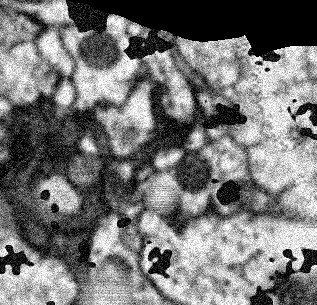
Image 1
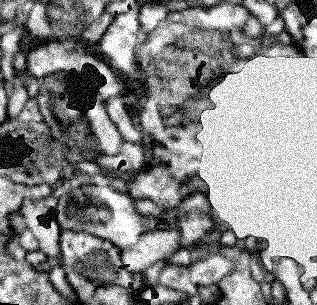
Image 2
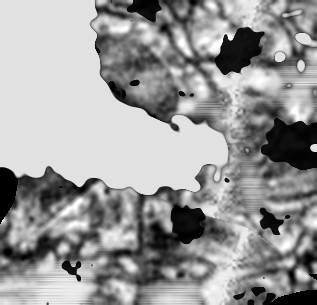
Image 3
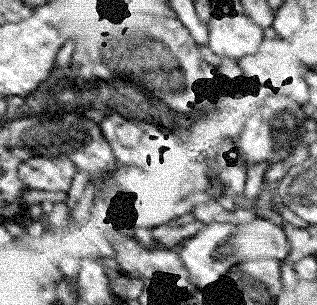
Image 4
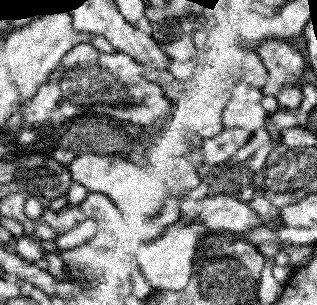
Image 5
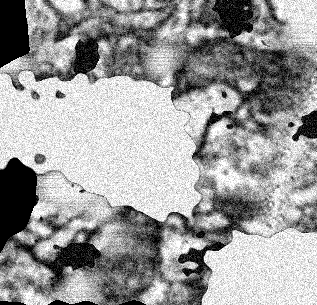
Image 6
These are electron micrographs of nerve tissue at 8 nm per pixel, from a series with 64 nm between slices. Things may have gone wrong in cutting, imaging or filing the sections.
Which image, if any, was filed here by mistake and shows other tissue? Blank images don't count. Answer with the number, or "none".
1

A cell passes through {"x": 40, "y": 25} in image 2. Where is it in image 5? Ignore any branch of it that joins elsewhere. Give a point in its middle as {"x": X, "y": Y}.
{"x": 289, "y": 21}

